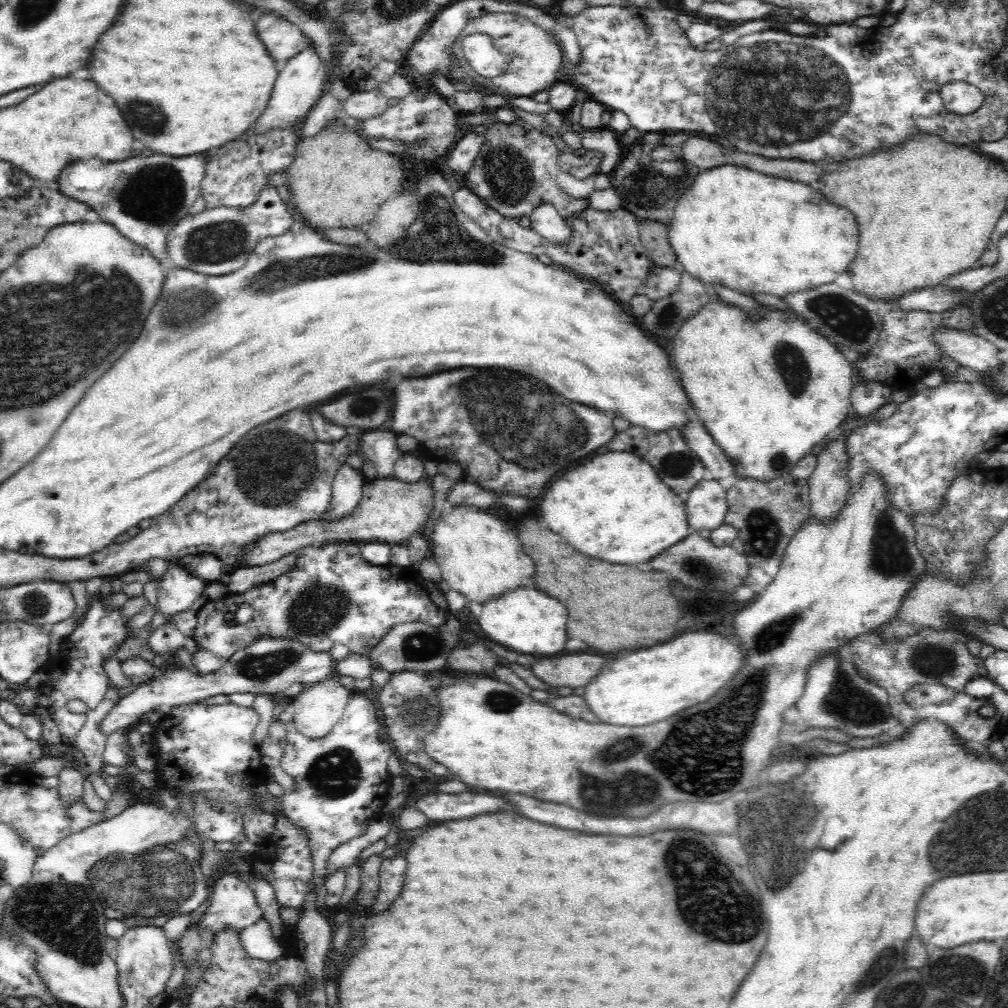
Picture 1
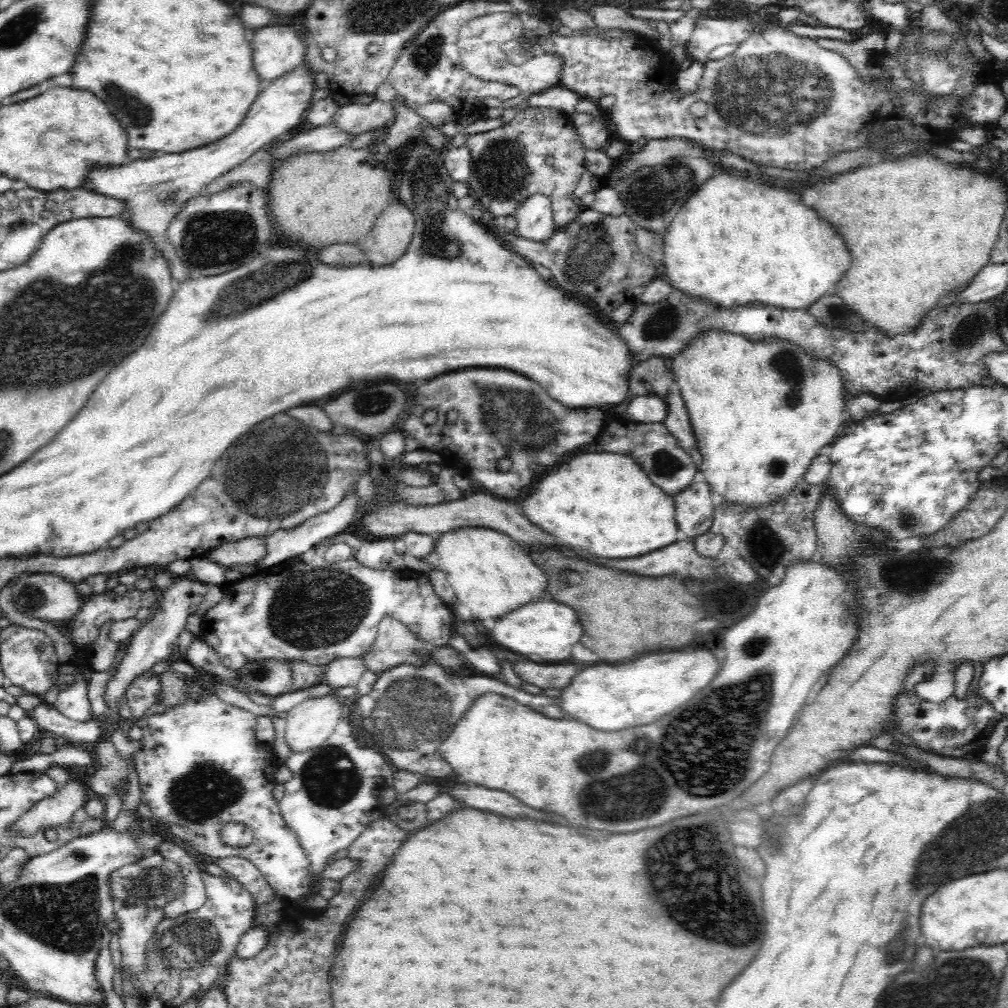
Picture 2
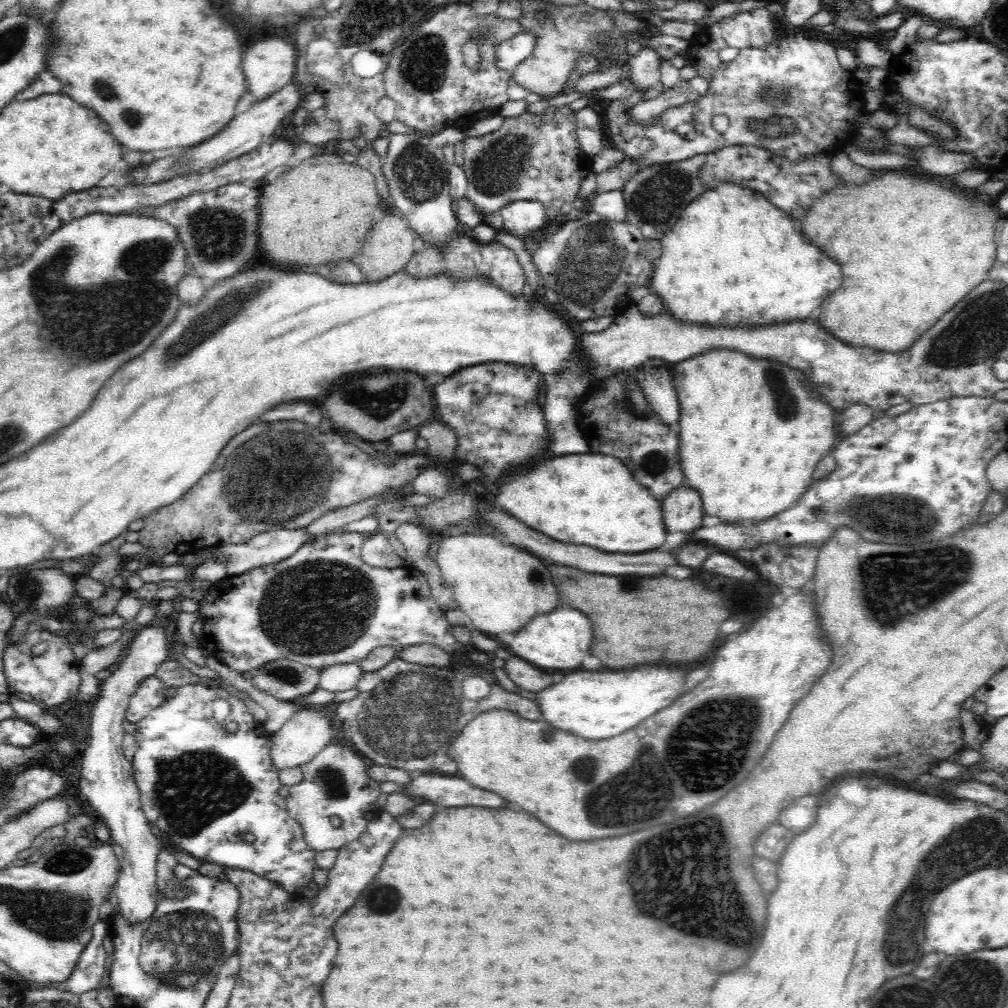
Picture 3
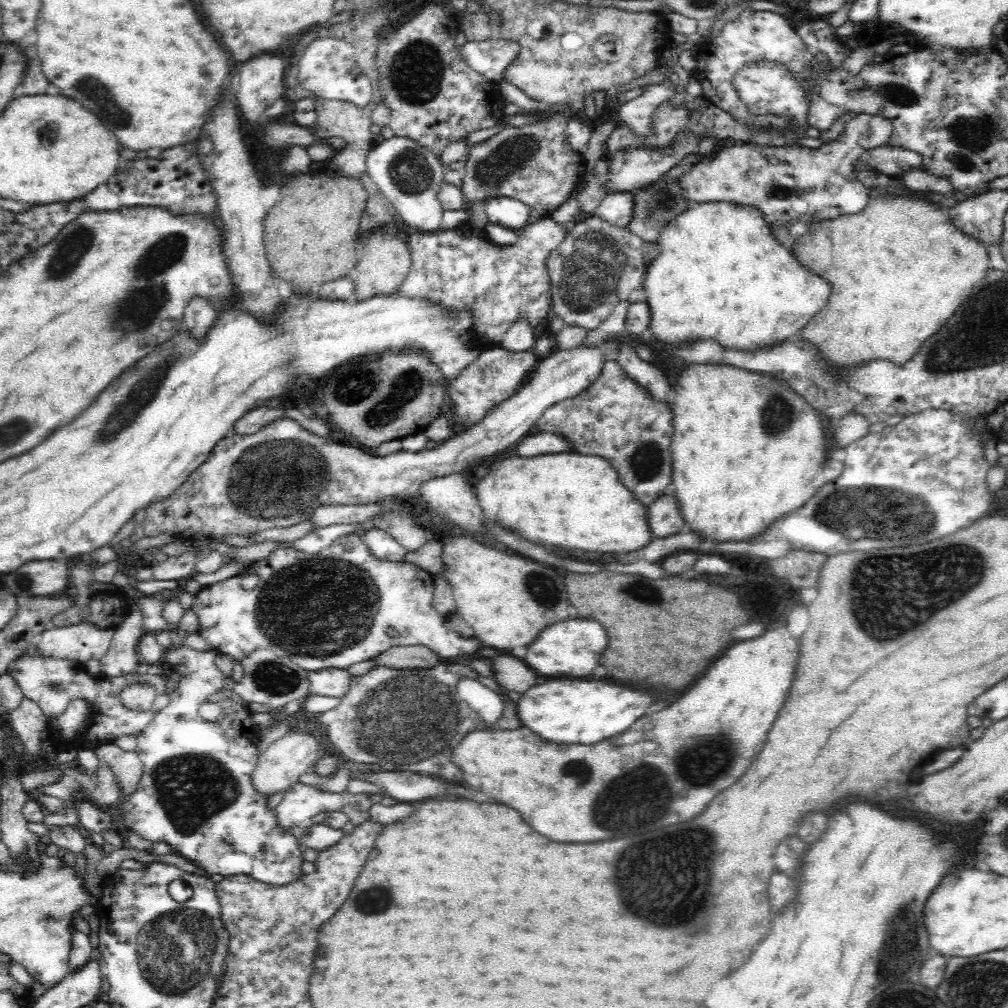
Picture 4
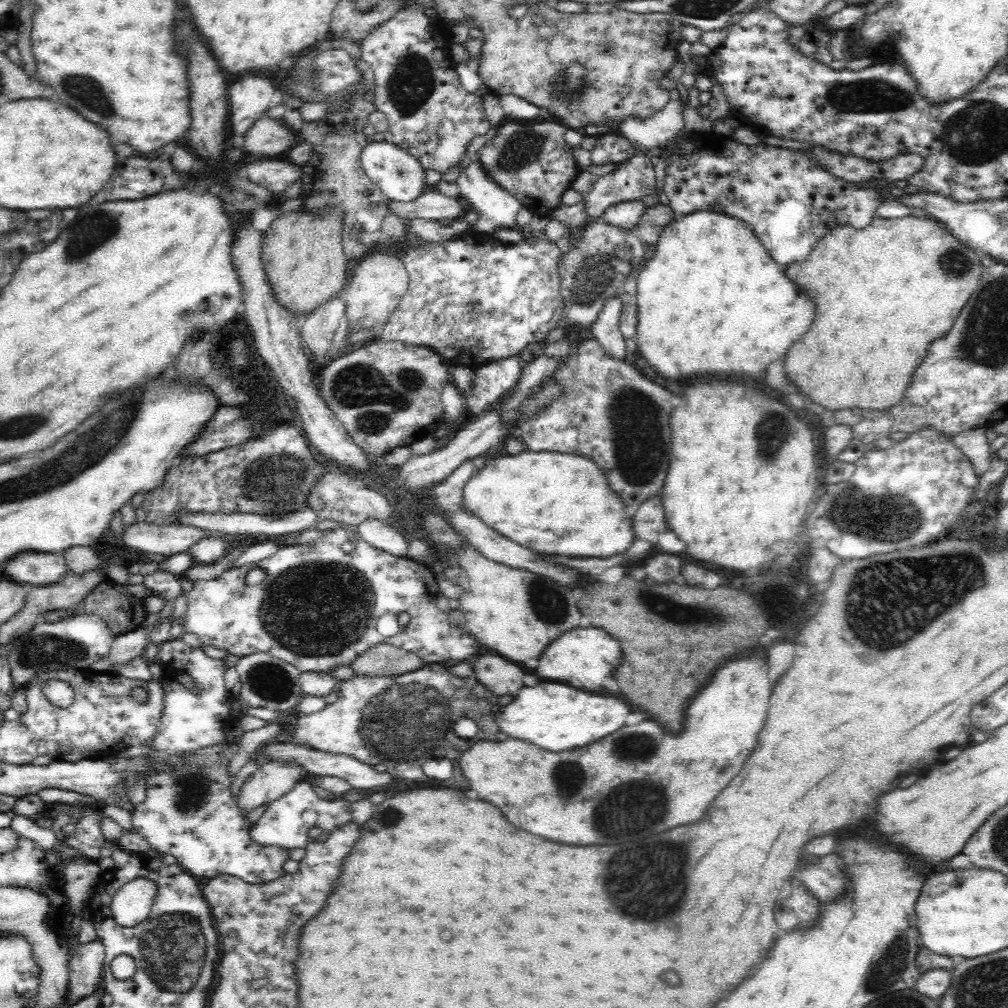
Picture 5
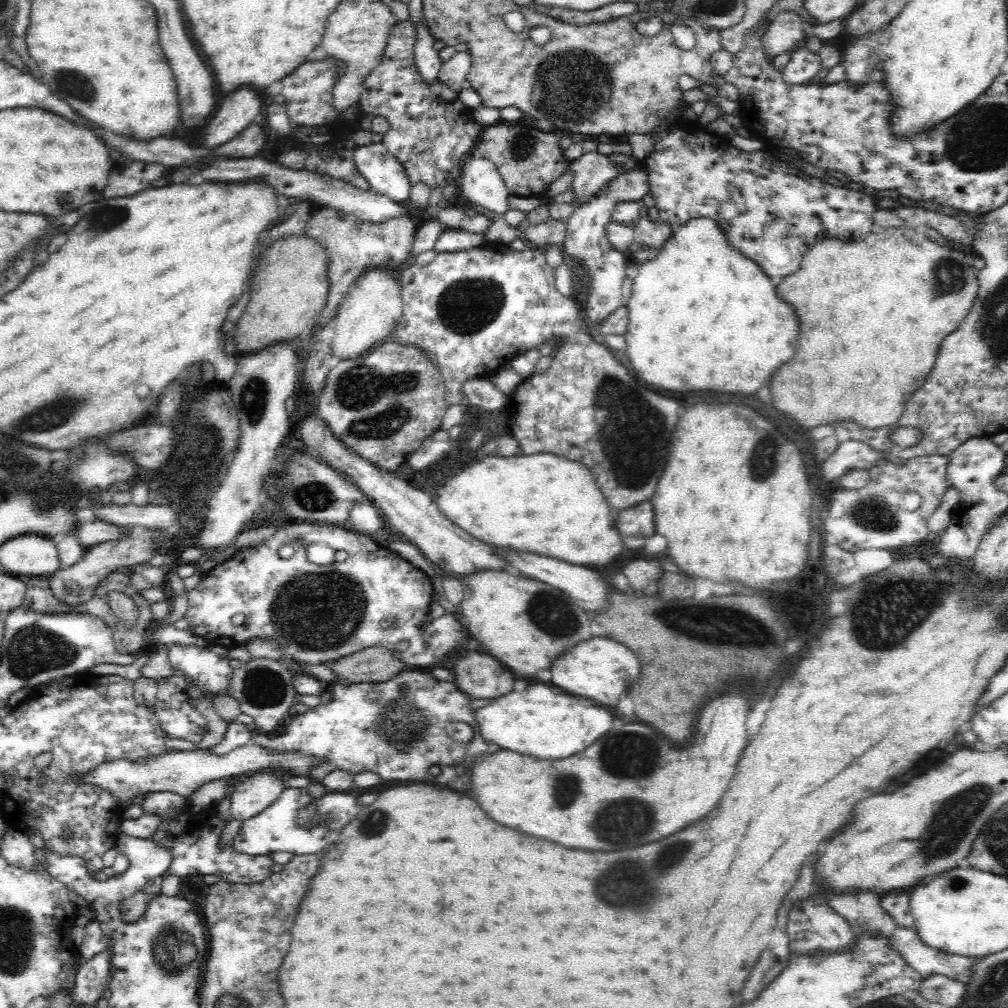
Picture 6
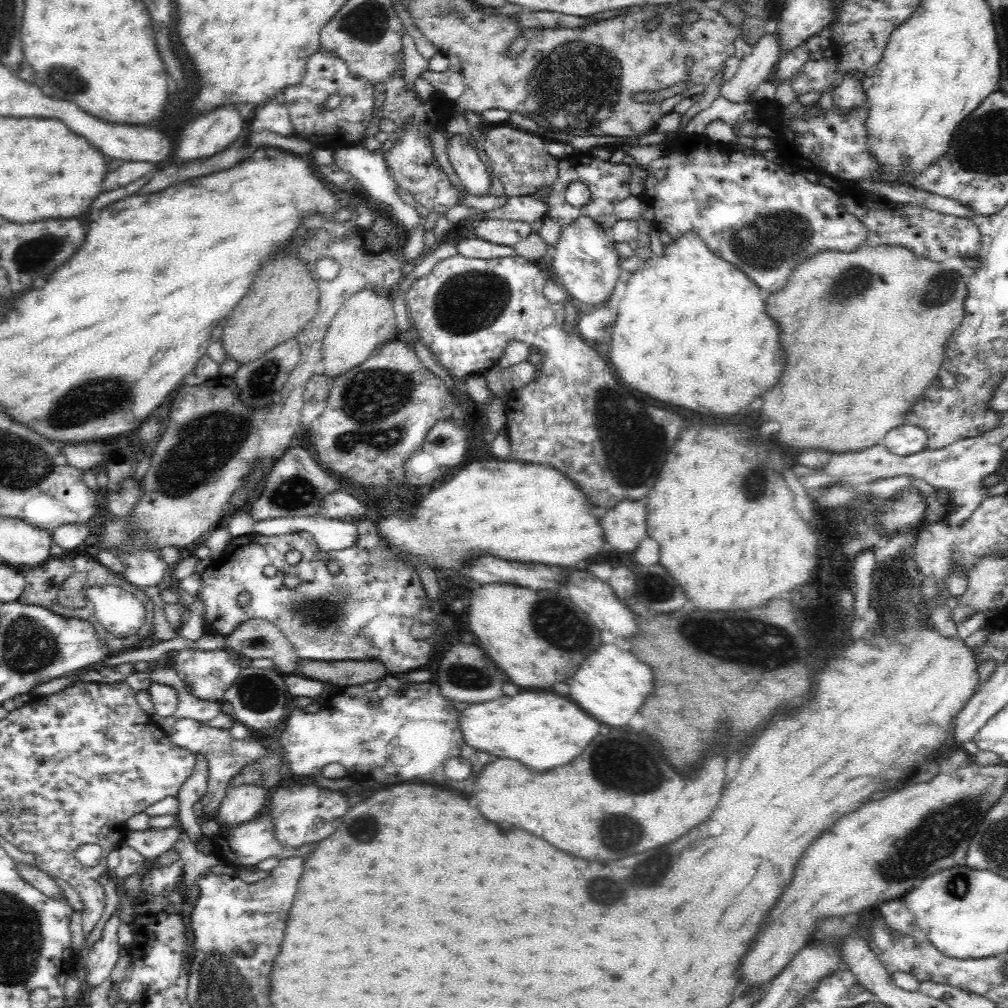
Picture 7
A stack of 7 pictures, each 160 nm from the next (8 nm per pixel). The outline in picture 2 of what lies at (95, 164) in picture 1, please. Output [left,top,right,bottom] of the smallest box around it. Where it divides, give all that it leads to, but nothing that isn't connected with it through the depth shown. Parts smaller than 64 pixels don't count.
[86,64,316,286]

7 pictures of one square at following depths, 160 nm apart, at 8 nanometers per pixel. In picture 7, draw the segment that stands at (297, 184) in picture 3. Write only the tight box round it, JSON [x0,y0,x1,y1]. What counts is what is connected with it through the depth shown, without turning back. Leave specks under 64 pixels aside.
[218,254,318,366]

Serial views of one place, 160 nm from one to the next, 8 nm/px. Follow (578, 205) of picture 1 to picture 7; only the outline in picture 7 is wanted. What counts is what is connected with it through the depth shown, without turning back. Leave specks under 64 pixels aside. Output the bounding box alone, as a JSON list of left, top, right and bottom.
[482,123,558,197]

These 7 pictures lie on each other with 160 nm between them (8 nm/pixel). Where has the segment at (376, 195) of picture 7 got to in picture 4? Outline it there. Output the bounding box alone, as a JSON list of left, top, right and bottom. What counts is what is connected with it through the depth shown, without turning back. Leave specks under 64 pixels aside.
[364,136,446,233]

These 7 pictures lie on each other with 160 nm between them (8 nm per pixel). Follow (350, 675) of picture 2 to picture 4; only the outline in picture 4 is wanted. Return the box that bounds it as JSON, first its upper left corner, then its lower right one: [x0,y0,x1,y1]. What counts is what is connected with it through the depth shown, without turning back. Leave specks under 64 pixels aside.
[308,668,350,698]

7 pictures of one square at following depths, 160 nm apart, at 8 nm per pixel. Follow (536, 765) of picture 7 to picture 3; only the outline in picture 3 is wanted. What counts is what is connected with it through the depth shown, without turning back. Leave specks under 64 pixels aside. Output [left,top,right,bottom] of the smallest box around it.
[534,666,686,741]

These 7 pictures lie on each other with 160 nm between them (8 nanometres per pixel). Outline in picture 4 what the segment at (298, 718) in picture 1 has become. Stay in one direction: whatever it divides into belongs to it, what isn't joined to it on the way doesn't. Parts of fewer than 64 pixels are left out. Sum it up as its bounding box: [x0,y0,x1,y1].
[252,730,322,795]

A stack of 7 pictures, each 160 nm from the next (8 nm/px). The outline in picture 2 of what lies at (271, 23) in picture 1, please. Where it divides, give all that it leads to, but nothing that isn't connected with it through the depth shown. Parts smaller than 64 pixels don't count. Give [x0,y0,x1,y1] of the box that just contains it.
[252,26,305,83]

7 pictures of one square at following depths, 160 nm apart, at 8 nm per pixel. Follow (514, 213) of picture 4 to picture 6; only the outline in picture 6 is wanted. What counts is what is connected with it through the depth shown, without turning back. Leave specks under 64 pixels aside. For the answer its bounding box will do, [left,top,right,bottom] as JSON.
[458,153,509,214]

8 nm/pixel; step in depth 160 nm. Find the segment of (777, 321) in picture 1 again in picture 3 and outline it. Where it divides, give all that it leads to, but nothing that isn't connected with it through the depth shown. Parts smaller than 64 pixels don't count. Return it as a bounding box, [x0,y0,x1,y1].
[669,349,838,523]

